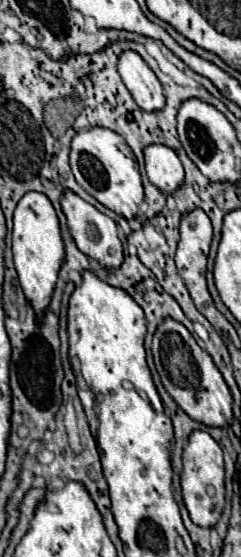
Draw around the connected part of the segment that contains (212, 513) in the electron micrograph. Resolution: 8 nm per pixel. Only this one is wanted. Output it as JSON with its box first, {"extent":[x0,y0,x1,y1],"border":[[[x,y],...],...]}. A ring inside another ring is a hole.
{"extent":[182,431,224,527],"border":[[[194,431],[184,447],[184,471],[182,471],[182,497],[190,513],[190,519],[200,527],[214,527],[224,507],[224,459],[220,445],[206,433]]]}

